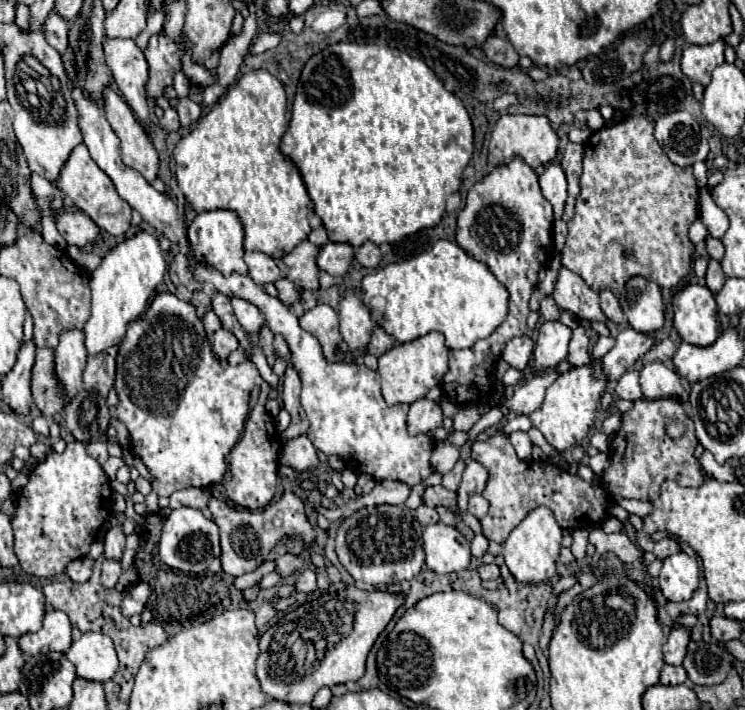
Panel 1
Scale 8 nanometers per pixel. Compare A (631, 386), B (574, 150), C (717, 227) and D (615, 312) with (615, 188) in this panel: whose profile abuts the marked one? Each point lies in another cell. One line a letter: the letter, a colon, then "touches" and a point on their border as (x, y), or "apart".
A: apart
B: touches (579, 183)
C: touches (698, 203)
D: touches (608, 288)

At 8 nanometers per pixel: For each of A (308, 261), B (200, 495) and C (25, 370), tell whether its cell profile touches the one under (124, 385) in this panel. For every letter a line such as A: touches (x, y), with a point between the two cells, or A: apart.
A: apart
B: touches (187, 487)
C: apart

